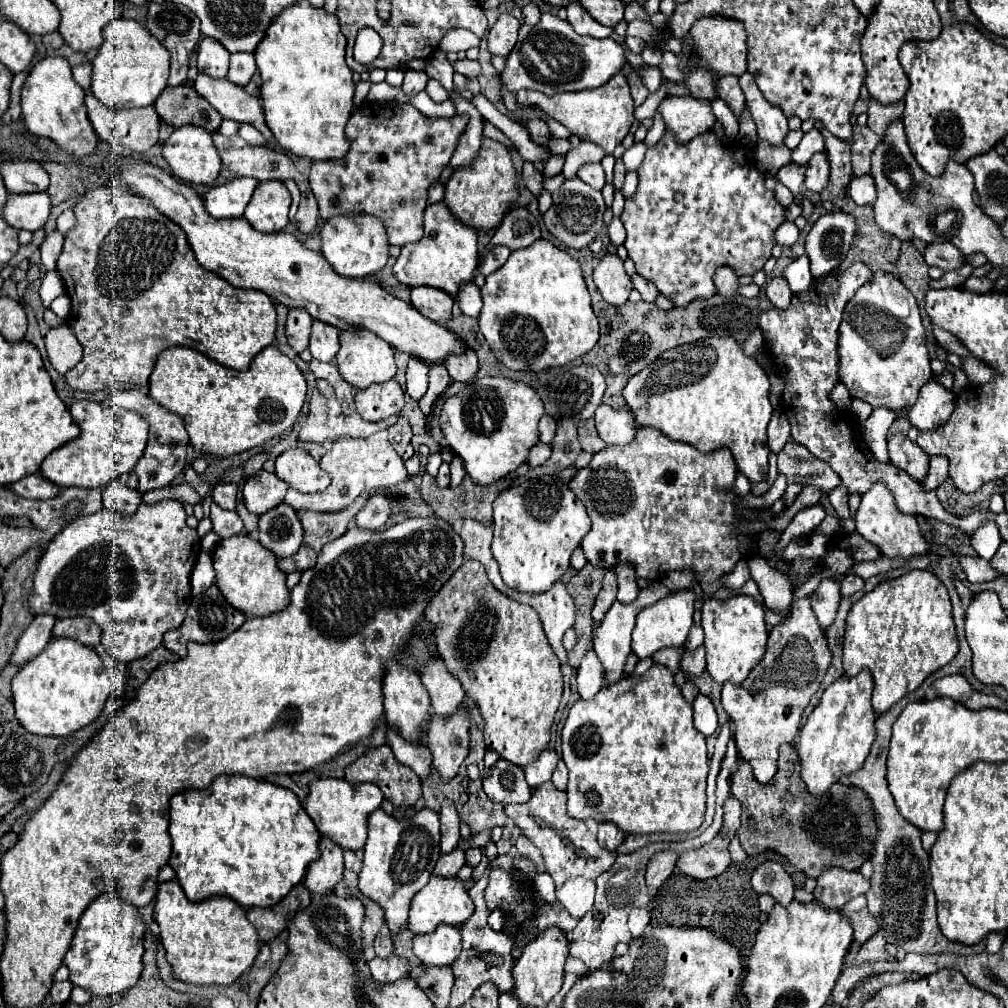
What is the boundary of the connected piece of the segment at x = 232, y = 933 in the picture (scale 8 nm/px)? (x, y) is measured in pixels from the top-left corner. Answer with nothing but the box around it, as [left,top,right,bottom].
[155,880,259,984]

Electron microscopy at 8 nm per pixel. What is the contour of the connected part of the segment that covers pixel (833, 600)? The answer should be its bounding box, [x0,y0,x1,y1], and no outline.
[811,580,841,630]

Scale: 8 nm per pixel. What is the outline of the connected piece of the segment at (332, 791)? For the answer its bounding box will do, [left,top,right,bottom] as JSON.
[305,778,383,850]

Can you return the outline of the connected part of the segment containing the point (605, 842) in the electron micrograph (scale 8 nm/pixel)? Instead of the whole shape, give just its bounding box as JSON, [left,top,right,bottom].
[597,822,625,850]

